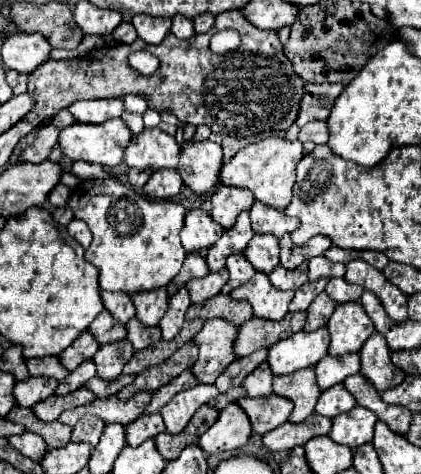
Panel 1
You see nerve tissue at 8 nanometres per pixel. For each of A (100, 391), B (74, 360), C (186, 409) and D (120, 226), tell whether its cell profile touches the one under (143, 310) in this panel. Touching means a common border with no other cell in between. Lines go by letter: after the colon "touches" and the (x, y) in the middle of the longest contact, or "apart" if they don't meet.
A: apart
B: apart
C: apart
D: touches (147, 290)

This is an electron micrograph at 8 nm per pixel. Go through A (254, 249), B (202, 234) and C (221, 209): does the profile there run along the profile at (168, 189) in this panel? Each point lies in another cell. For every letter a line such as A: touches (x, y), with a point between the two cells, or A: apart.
A: apart
B: apart
C: apart

